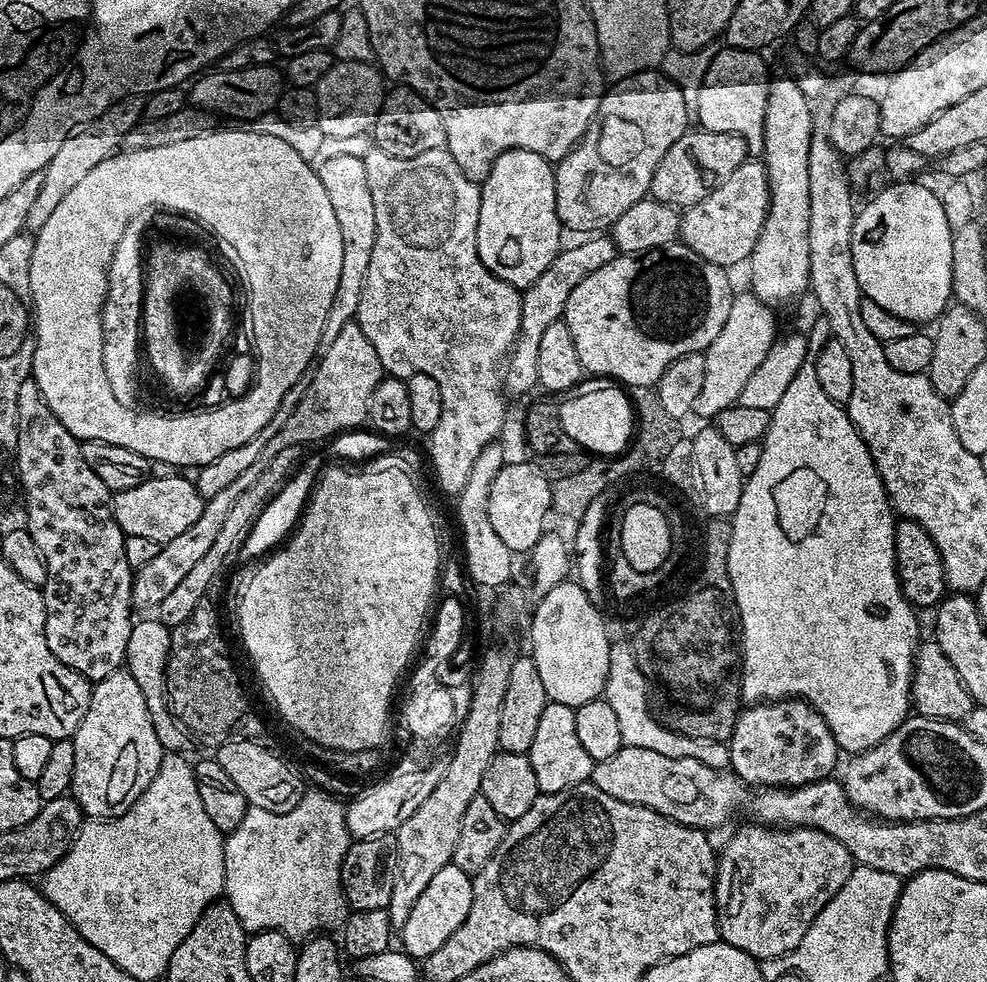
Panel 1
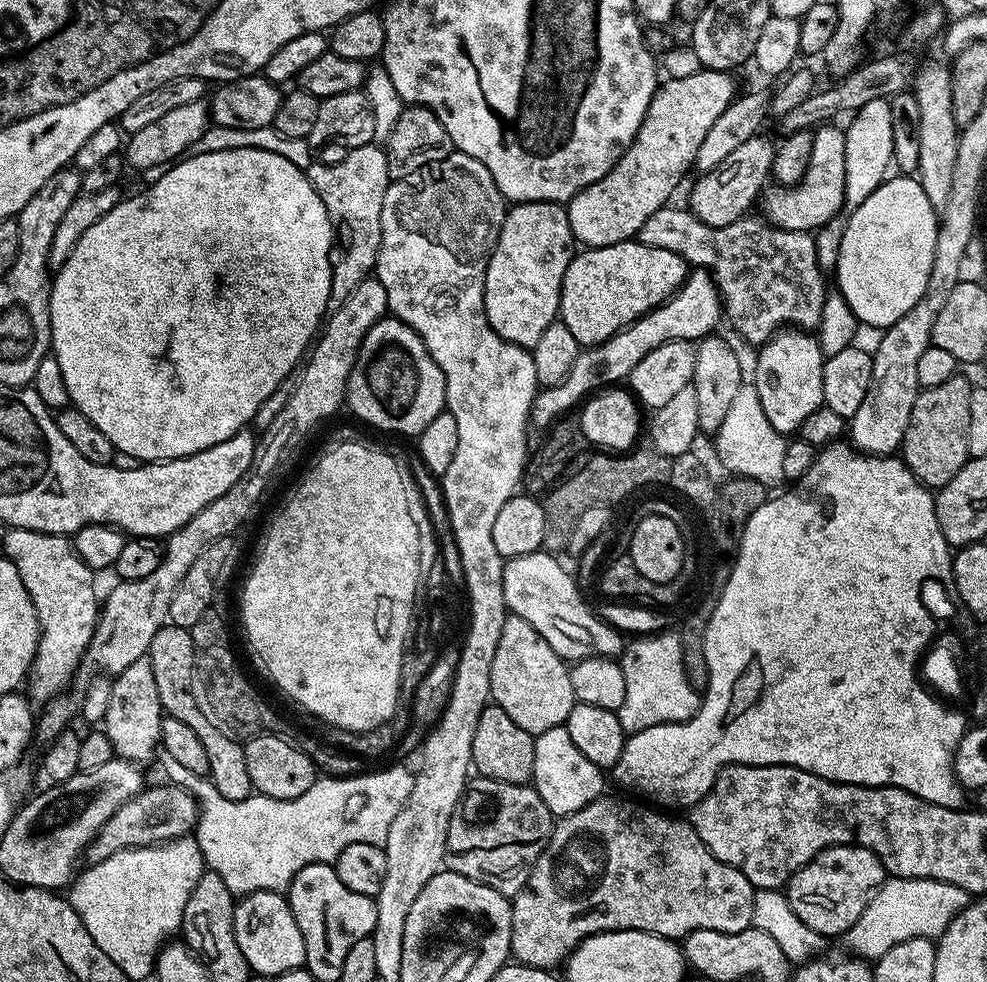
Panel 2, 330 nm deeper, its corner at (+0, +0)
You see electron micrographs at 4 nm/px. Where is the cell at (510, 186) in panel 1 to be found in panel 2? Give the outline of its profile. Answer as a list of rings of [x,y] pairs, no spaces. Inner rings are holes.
[[[535,200],[525,204],[513,203],[505,211],[496,245],[488,260],[484,283],[484,313],[488,325],[506,342],[514,342],[531,350],[538,342],[542,330],[546,330],[546,326],[550,326],[553,320],[557,319],[562,278],[570,266],[573,255],[574,241],[570,230],[570,218],[563,203],[555,204],[549,200]]]

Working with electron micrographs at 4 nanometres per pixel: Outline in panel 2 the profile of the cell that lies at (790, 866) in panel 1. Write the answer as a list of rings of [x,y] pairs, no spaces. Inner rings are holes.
[[[835,844],[833,848],[822,849],[813,860],[806,862],[806,866],[802,866],[789,878],[786,885],[786,899],[790,910],[798,914],[798,918],[807,928],[814,930],[822,938],[843,937],[852,929],[854,922],[862,918],[862,910],[866,910],[870,898],[879,890],[885,879],[886,873],[882,862],[870,850],[850,844]]]

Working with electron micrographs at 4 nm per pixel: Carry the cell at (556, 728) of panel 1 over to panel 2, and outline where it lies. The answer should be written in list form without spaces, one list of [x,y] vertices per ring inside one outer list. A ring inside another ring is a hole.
[[[567,727],[546,730],[535,737],[535,741],[531,783],[542,802],[546,802],[546,806],[552,811],[553,817],[569,816],[571,812],[582,810],[582,806],[605,795],[605,773],[598,766],[594,766],[594,762],[590,762],[590,758],[586,758],[586,754],[582,754],[578,746],[574,746]]]

